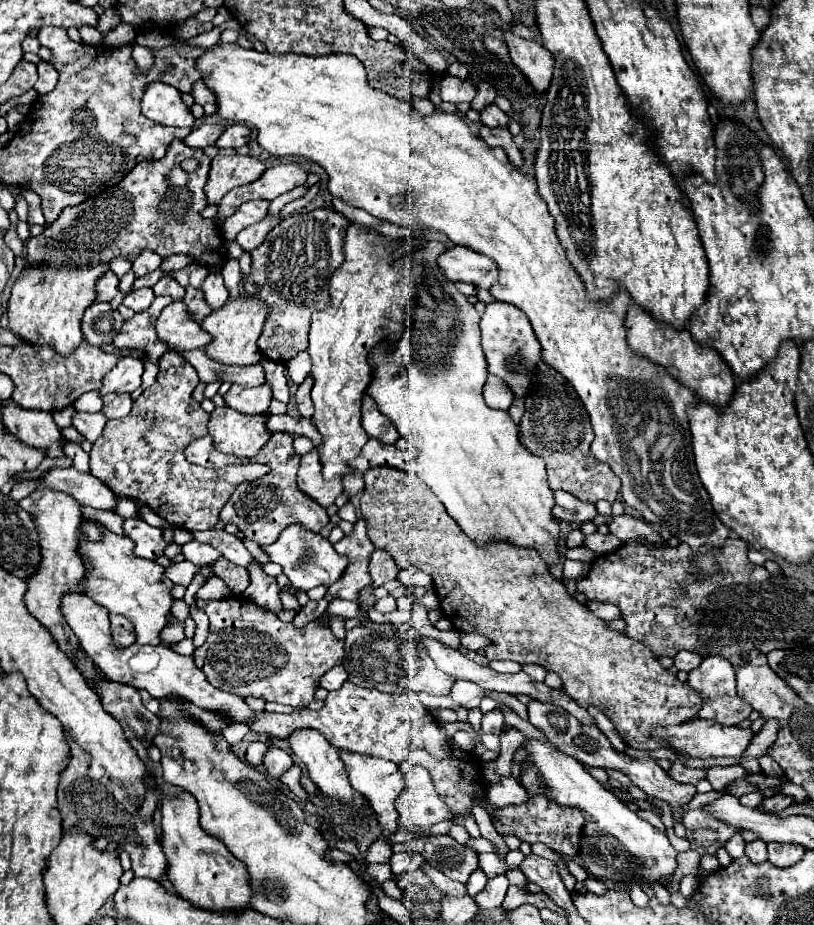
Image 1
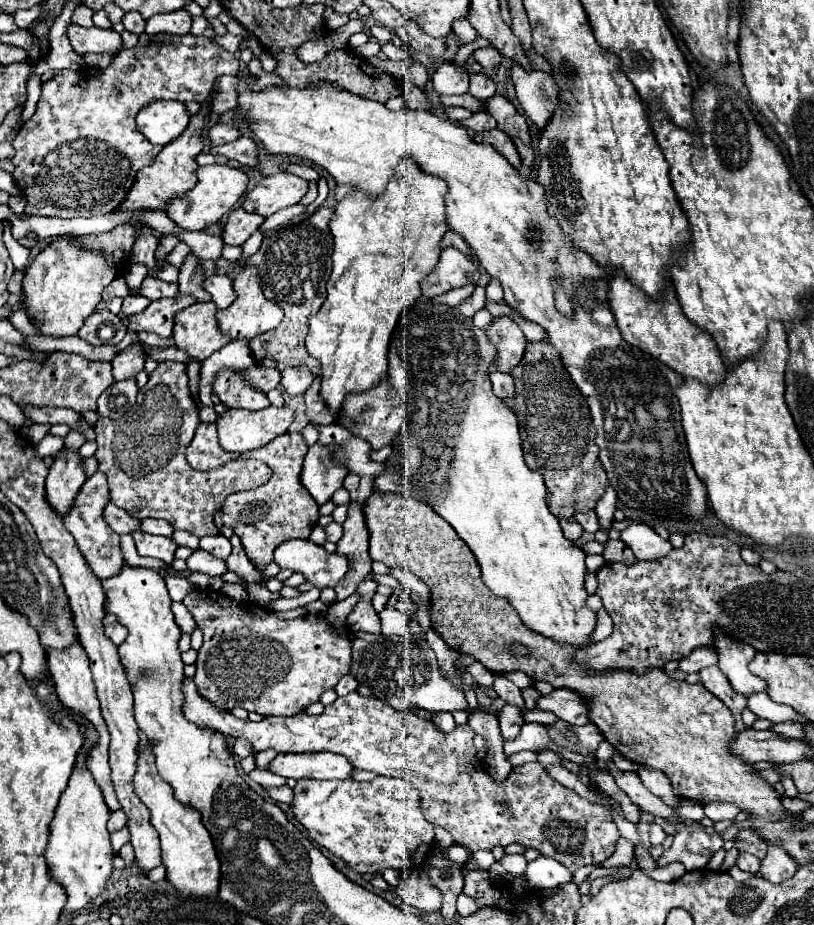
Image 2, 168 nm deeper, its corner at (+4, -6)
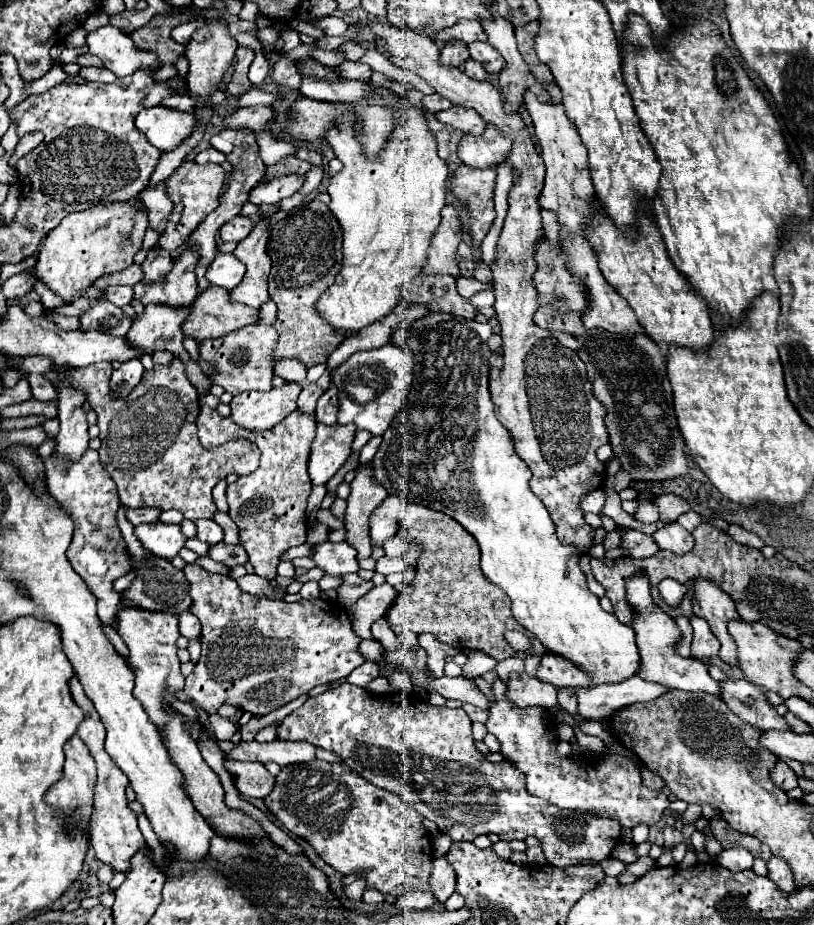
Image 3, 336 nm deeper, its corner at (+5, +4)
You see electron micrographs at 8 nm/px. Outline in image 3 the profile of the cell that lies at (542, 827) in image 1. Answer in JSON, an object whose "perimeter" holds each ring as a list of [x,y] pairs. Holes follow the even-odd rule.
{"perimeter":[[[344,682],[344,684],[340,684],[338,688],[334,688],[334,690],[328,690],[328,692],[320,694],[320,696],[308,698],[298,710],[294,710],[292,714],[288,714],[288,716],[278,724],[276,732],[278,732],[278,738],[280,738],[280,740],[300,740],[300,736],[316,736],[316,738],[310,738],[310,740],[304,740],[304,742],[310,742],[310,744],[314,744],[314,746],[318,746],[318,748],[324,748],[324,750],[330,750],[330,752],[338,754],[354,772],[362,774],[366,780],[374,782],[374,784],[380,786],[380,788],[394,790],[396,794],[402,796],[404,802],[412,804],[424,818],[436,822],[438,828],[440,828],[440,832],[448,834],[448,836],[450,836],[452,840],[456,840],[456,842],[472,842],[472,840],[474,840],[476,836],[480,836],[480,834],[498,834],[498,836],[500,836],[502,840],[506,840],[506,842],[510,842],[510,840],[514,840],[514,838],[524,840],[524,838],[528,838],[528,836],[536,836],[536,838],[542,842],[542,852],[544,852],[546,860],[548,860],[552,866],[560,866],[560,868],[562,868],[562,866],[568,866],[568,864],[578,864],[578,862],[582,862],[582,860],[604,860],[604,858],[610,856],[612,848],[620,842],[620,824],[618,824],[618,820],[614,820],[614,818],[610,818],[610,816],[600,816],[600,814],[594,814],[594,812],[562,810],[562,808],[558,808],[558,806],[554,806],[554,804],[550,804],[550,802],[546,802],[544,798],[532,796],[532,794],[526,792],[526,778],[524,778],[524,774],[522,774],[512,762],[502,760],[502,762],[496,762],[496,764],[494,764],[494,762],[490,762],[482,752],[478,752],[478,748],[476,748],[474,740],[472,740],[472,722],[470,722],[470,718],[466,718],[466,712],[464,712],[462,708],[458,708],[458,710],[452,710],[452,708],[448,708],[448,706],[436,708],[436,706],[432,706],[432,704],[428,704],[428,702],[404,704],[404,702],[398,700],[398,694],[374,696],[374,694],[366,692],[364,688],[360,688],[360,686],[354,686],[354,684],[346,684],[346,682]]]}

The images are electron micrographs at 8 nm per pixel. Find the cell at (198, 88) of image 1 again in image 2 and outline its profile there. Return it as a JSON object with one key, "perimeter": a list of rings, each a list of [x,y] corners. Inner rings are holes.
{"perimeter":[[[221,76],[217,80],[217,94],[213,94],[213,112],[227,112],[233,110],[237,106],[237,88],[235,84],[239,84],[237,76]]]}

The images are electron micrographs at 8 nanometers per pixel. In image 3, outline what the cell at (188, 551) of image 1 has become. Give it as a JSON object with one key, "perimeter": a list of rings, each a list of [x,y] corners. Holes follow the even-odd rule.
{"perimeter":[[[218,542],[214,546],[210,546],[208,556],[224,566],[236,566],[236,564],[244,564],[248,560],[246,552],[240,546],[228,546],[224,542]]]}

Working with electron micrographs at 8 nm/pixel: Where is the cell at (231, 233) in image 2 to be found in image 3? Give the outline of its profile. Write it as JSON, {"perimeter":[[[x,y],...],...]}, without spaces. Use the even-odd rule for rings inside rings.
{"perimeter":[[[236,214],[232,220],[228,220],[222,228],[220,228],[220,238],[224,242],[240,242],[244,240],[254,228],[254,222],[246,216],[240,216]]]}

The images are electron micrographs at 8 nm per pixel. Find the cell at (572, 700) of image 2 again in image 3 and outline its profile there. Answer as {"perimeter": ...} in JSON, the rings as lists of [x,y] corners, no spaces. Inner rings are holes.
{"perimeter":[[[632,676],[624,682],[608,682],[596,686],[582,686],[574,690],[574,698],[578,700],[578,714],[582,718],[606,720],[610,714],[626,704],[650,702],[666,692],[666,686],[646,682],[638,676]]]}

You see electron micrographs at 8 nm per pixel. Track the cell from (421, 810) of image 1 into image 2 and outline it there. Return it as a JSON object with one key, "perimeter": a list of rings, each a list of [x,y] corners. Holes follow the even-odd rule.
{"perimeter":[[[378,776],[373,782],[355,782],[355,780],[299,780],[293,788],[291,810],[295,820],[303,824],[309,838],[319,846],[327,848],[331,854],[341,858],[349,868],[359,874],[381,872],[385,868],[411,870],[419,868],[423,860],[431,854],[433,830],[435,826],[423,818],[419,808],[419,792],[399,778]]]}

